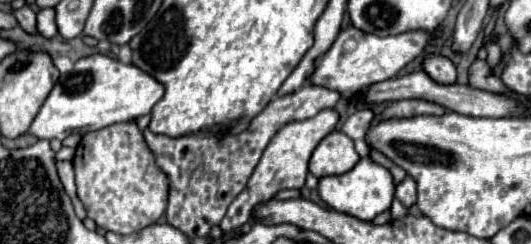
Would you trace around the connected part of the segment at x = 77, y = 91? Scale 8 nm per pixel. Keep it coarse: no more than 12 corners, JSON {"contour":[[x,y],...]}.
{"contour":[[103,54],[57,80],[27,132],[65,140],[145,116],[161,84]]}

